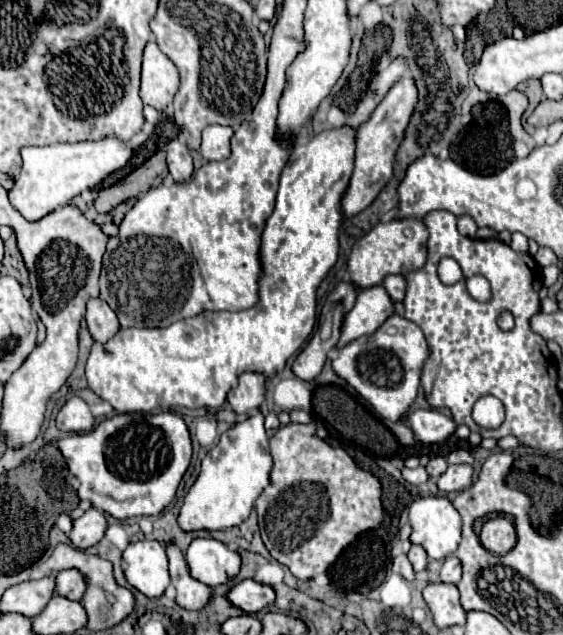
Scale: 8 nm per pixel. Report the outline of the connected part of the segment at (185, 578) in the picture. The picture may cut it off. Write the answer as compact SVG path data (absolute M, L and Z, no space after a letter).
M170 541L166 547L168 561L170 561L170 577L172 585L176 589L176 603L184 609L202 609L206 603L210 603L210 591L214 591L206 583L198 583L190 575L190 569L186 567L186 557L180 551L180 547Z

